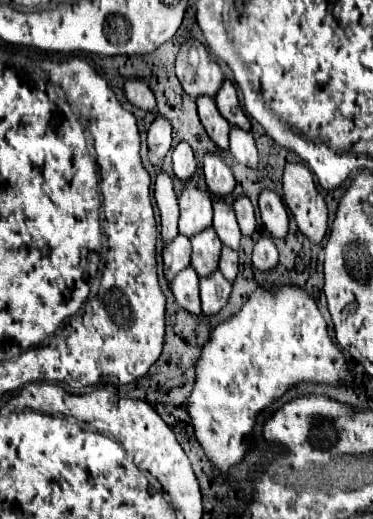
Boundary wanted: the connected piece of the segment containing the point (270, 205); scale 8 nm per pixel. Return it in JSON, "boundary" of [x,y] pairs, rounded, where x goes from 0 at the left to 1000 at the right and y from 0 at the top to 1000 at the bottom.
{"boundary":[[[732,366],[700,370],[694,408],[700,408],[700,424],[710,432],[710,443],[732,459],[764,459],[769,455],[775,416],[769,416],[769,401],[764,401],[764,393],[743,370],[732,370]]]}

